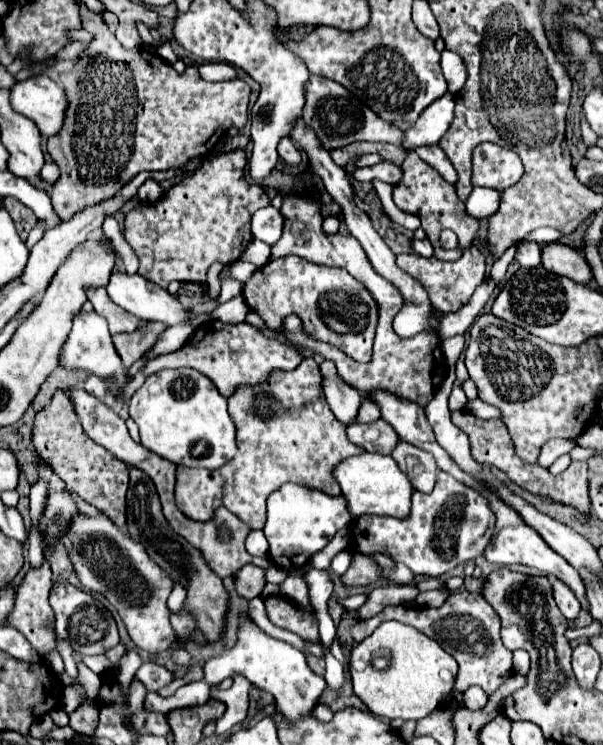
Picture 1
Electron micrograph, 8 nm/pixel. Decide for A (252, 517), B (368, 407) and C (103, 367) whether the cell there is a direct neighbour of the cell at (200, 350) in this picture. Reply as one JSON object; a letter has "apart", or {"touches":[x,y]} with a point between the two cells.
{"A":{"touches":[266,378]},"B":"apart","C":{"touches":[123,385]}}

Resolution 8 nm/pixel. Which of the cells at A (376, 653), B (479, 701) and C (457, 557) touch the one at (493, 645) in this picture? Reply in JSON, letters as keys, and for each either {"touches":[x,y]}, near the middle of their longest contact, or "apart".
{"A":{"touches":[426,635]},"B":{"touches":[479,686]},"C":"apart"}

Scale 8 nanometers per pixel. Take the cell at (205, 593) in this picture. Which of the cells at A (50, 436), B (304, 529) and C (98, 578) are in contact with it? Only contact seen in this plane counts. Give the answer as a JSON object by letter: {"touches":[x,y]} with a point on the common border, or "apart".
{"A":{"touches":[125,496]},"B":"apart","C":{"touches":[149,556]}}

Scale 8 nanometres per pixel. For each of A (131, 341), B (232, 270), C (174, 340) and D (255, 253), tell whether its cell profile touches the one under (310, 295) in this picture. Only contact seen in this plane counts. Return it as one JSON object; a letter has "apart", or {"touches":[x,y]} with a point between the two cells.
{"A":"apart","B":{"touches":[251,277]},"C":"apart","D":{"touches":[264,264]}}

